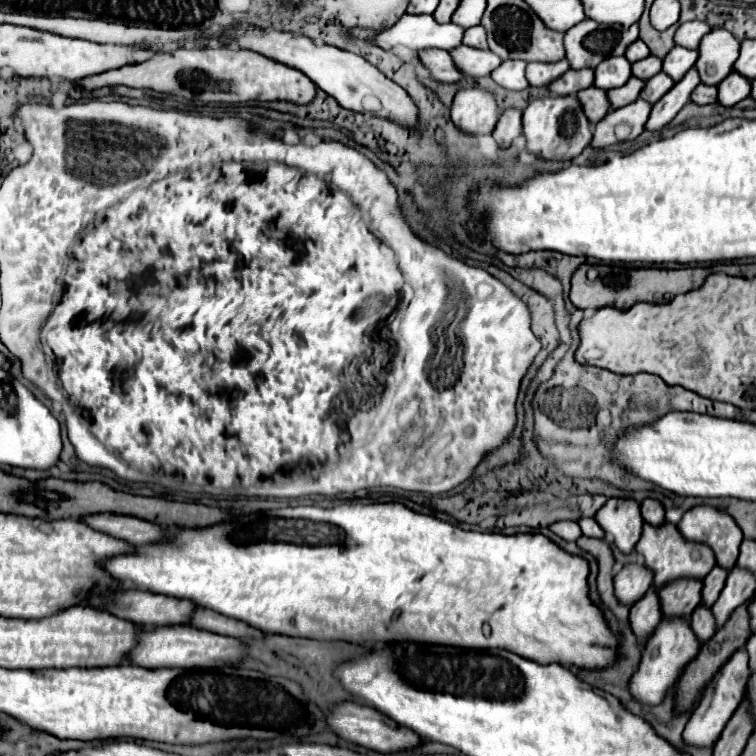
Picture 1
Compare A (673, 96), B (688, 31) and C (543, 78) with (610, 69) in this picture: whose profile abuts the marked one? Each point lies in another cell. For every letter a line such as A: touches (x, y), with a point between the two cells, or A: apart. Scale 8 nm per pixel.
A: apart
B: apart
C: apart

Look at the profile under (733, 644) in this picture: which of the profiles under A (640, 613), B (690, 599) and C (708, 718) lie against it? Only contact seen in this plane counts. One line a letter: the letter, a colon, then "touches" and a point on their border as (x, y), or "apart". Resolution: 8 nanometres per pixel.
A: apart
B: apart
C: touches (715, 674)

